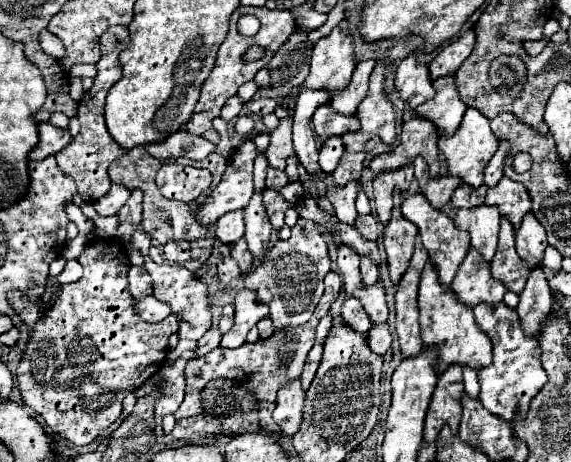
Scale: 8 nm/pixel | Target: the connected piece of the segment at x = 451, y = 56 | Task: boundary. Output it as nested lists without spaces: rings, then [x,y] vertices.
[[[467,30],[463,32],[461,38],[457,38],[455,42],[443,46],[439,50],[439,54],[431,60],[429,64],[429,74],[431,78],[439,78],[439,76],[445,76],[445,74],[455,74],[457,68],[471,56],[473,52],[473,46],[475,46],[475,32],[473,30]]]

